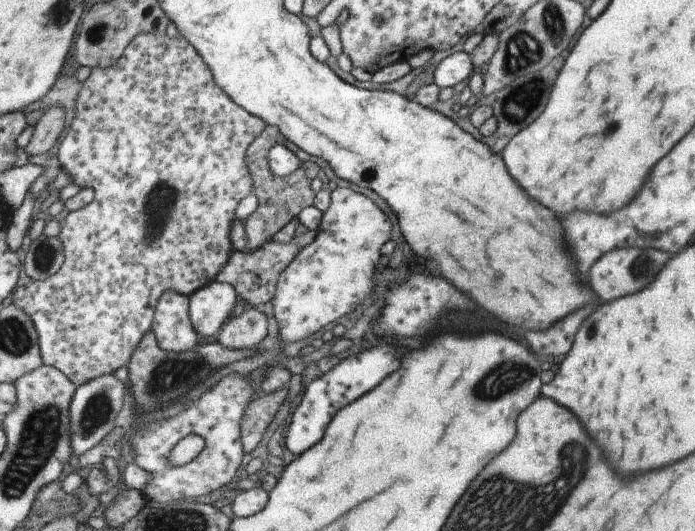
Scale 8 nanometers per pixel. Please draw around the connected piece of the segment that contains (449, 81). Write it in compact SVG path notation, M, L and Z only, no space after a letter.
M462 51L451 54L437 66L433 83L439 88L460 88L474 74L473 69L471 53Z

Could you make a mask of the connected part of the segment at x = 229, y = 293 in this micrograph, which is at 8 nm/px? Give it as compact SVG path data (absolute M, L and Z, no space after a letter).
M212 281L189 298L191 324L202 341L216 340L235 304L242 302L230 283L219 281Z

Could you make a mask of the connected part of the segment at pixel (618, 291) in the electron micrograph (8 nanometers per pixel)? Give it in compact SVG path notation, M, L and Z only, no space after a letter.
M655 248L611 250L611 254L603 254L603 258L599 258L599 262L595 262L595 266L591 266L591 274L587 274L589 286L599 296L601 302L615 300L625 294L633 294L633 292L645 288L651 282L651 278L655 278L655 274L665 266L667 258L671 258L671 255L661 252L661 250L655 250Z

